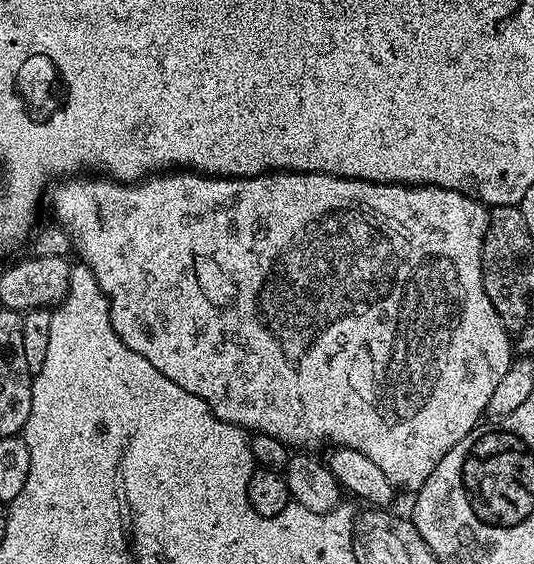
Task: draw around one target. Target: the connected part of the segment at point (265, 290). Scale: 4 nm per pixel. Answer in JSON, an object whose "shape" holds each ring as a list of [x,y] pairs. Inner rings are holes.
{"shape":[[[278,170],[271,174],[259,174],[253,178],[217,178],[195,172],[161,172],[131,184],[105,180],[100,176],[72,176],[67,180],[57,181],[51,187],[50,198],[51,194],[52,206],[56,209],[57,218],[55,219],[68,231],[75,253],[80,253],[79,261],[92,269],[98,280],[98,288],[108,297],[112,327],[114,332],[118,332],[126,348],[138,352],[138,356],[146,356],[146,360],[150,360],[150,364],[154,364],[154,368],[158,368],[162,376],[174,380],[188,392],[194,392],[196,396],[206,400],[216,417],[233,422],[235,426],[243,426],[249,432],[274,436],[278,440],[287,442],[292,448],[312,448],[308,446],[316,446],[324,442],[330,442],[330,445],[335,447],[354,448],[355,451],[369,456],[370,460],[373,460],[374,464],[386,473],[386,478],[393,486],[399,489],[419,489],[437,466],[438,460],[446,452],[450,452],[450,448],[454,448],[454,444],[458,444],[462,436],[476,429],[478,423],[485,417],[490,404],[490,395],[494,392],[494,388],[498,388],[502,376],[506,376],[506,372],[514,361],[514,342],[510,337],[510,331],[505,328],[498,312],[494,312],[494,304],[490,304],[490,296],[486,296],[486,288],[482,280],[480,257],[490,210],[483,202],[476,202],[462,192],[454,192],[437,186],[395,186],[393,182],[363,182],[357,178],[339,178],[333,174],[299,174],[293,170]]]}

